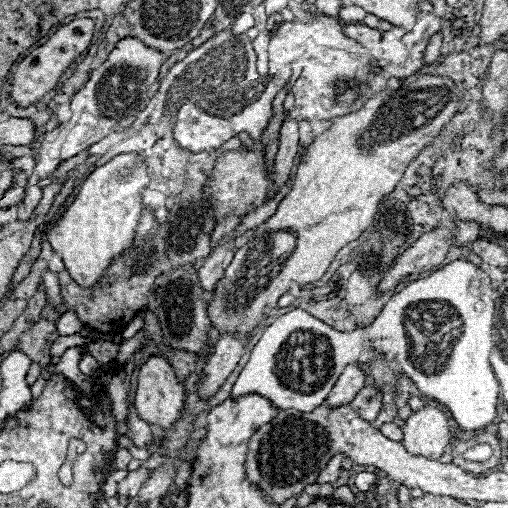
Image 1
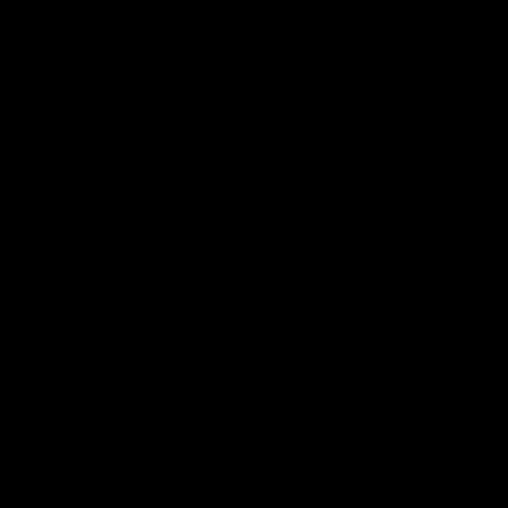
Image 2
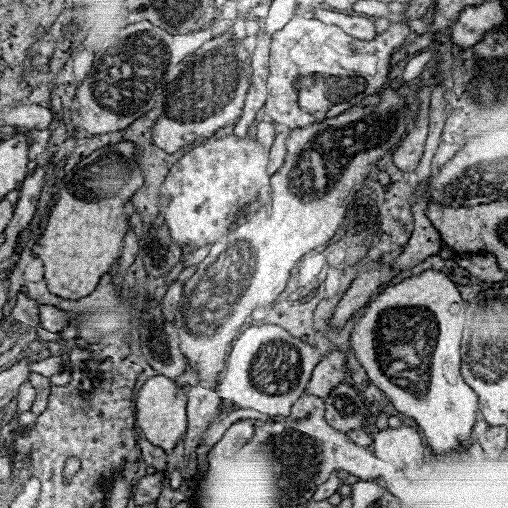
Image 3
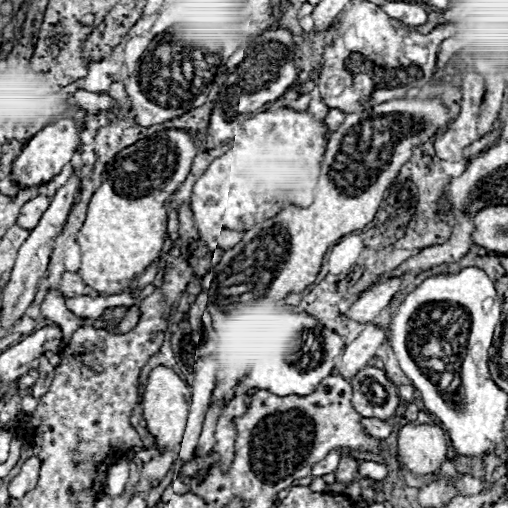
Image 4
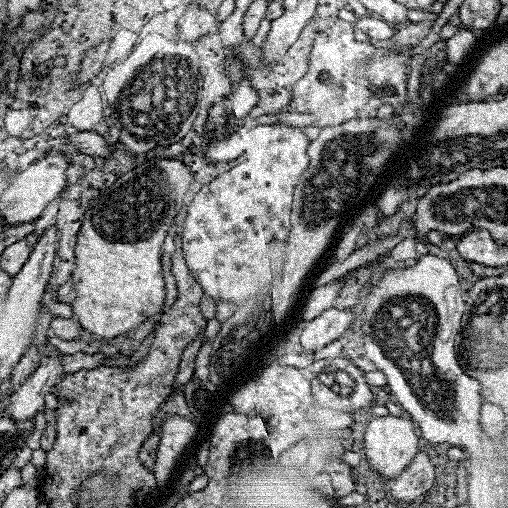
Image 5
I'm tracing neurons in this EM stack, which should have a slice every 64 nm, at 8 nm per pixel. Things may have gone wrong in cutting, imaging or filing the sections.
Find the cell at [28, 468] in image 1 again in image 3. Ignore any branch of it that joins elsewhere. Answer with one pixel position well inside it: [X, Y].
[30, 491]

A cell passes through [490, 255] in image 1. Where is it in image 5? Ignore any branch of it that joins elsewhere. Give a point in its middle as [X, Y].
[482, 248]

